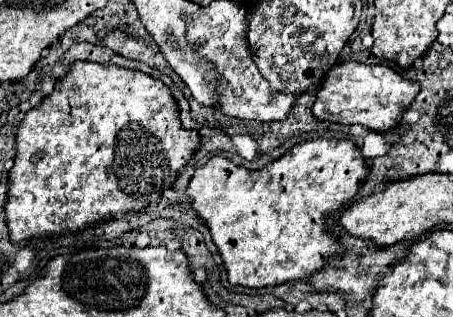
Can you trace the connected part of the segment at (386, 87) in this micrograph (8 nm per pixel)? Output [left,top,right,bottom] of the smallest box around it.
[313,61,419,133]

